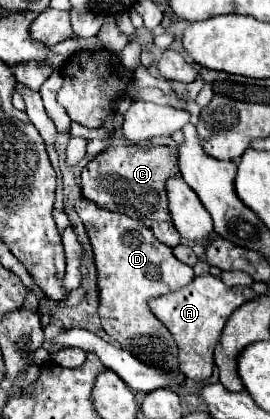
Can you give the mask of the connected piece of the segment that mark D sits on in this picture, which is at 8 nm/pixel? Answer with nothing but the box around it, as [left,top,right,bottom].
[74,197,194,369]

